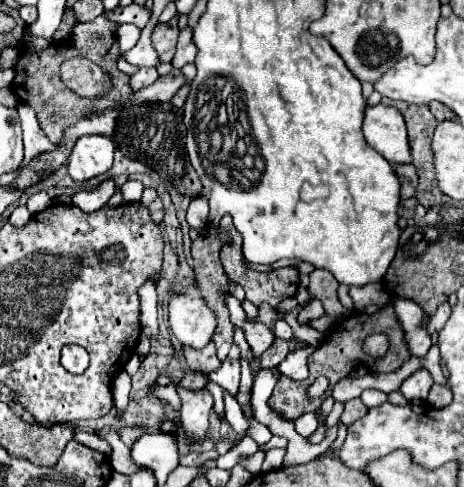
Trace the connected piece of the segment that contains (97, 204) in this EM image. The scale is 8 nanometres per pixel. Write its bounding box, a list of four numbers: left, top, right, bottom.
[72,179,116,211]

